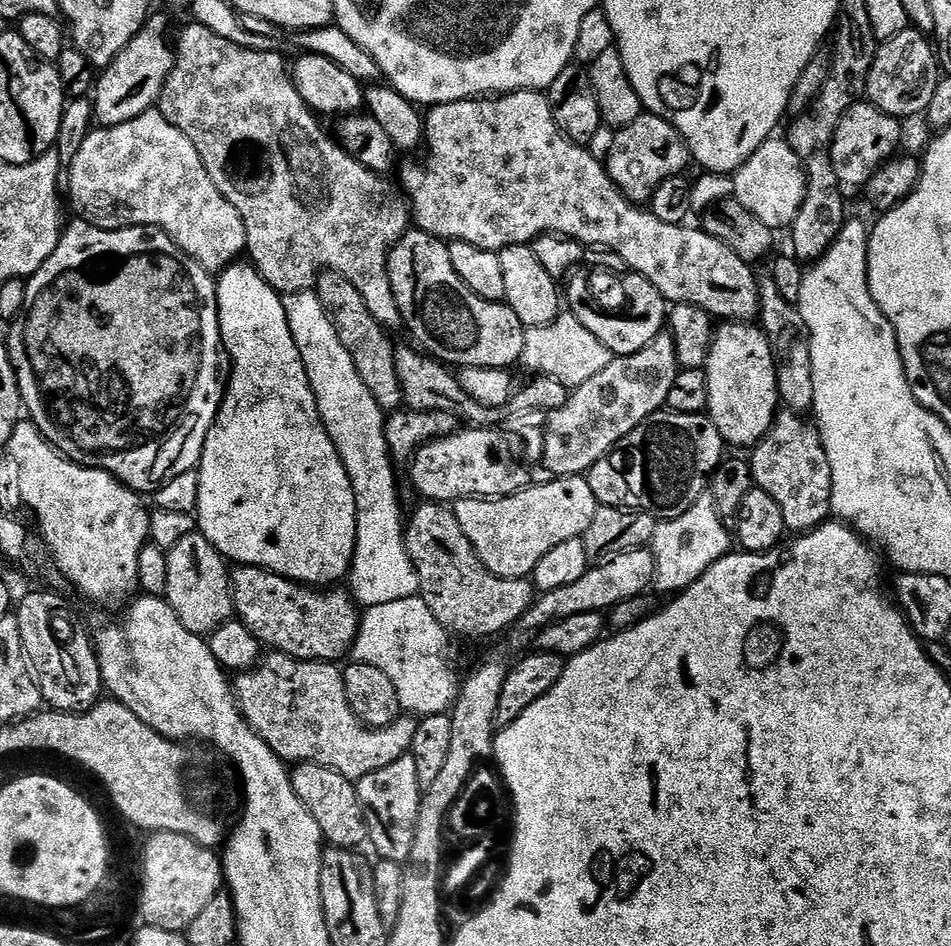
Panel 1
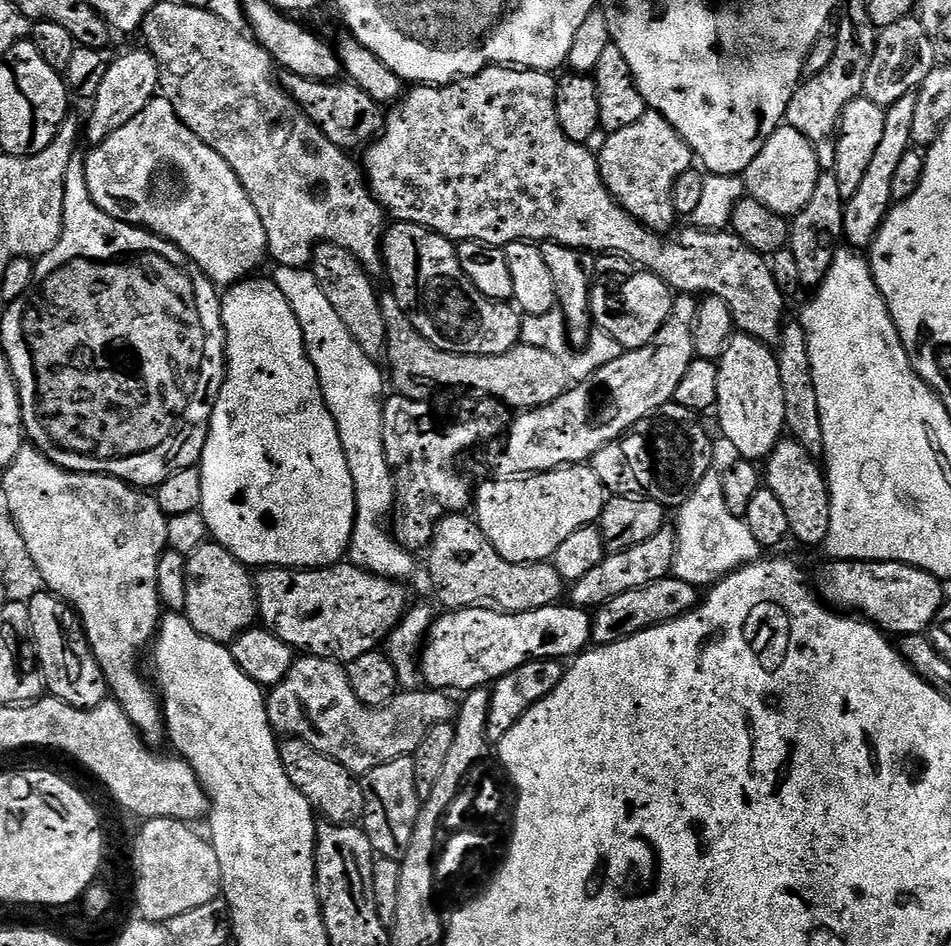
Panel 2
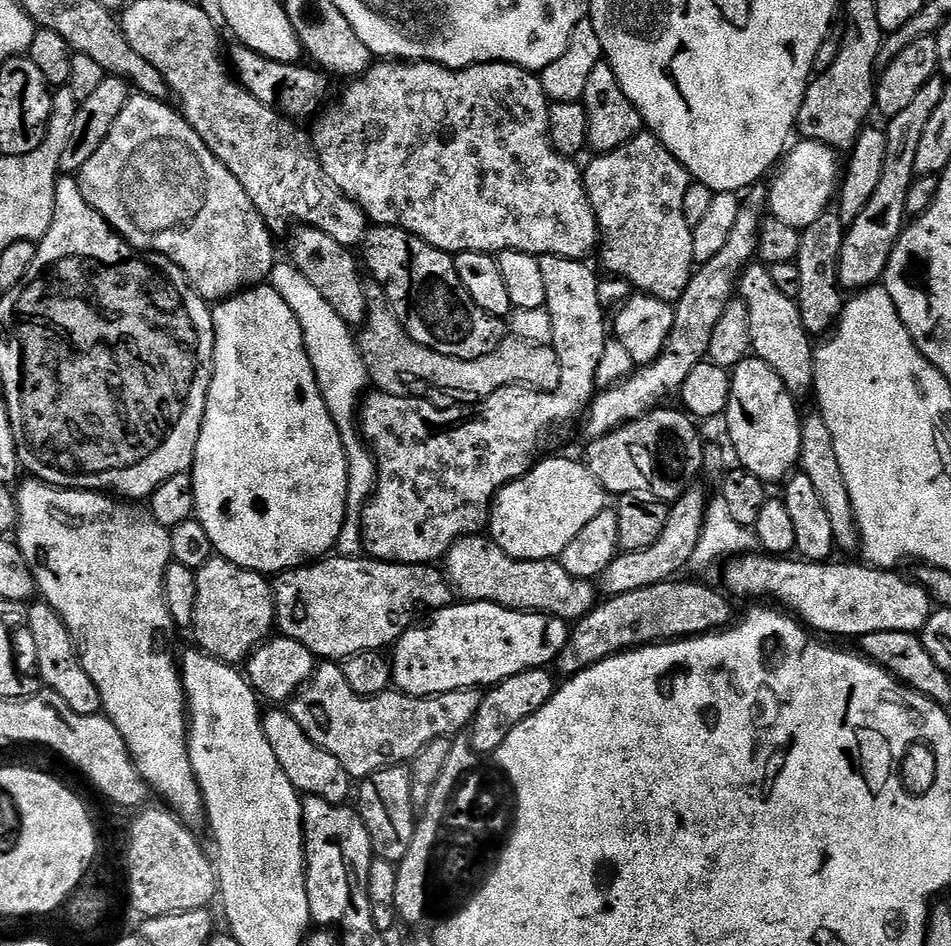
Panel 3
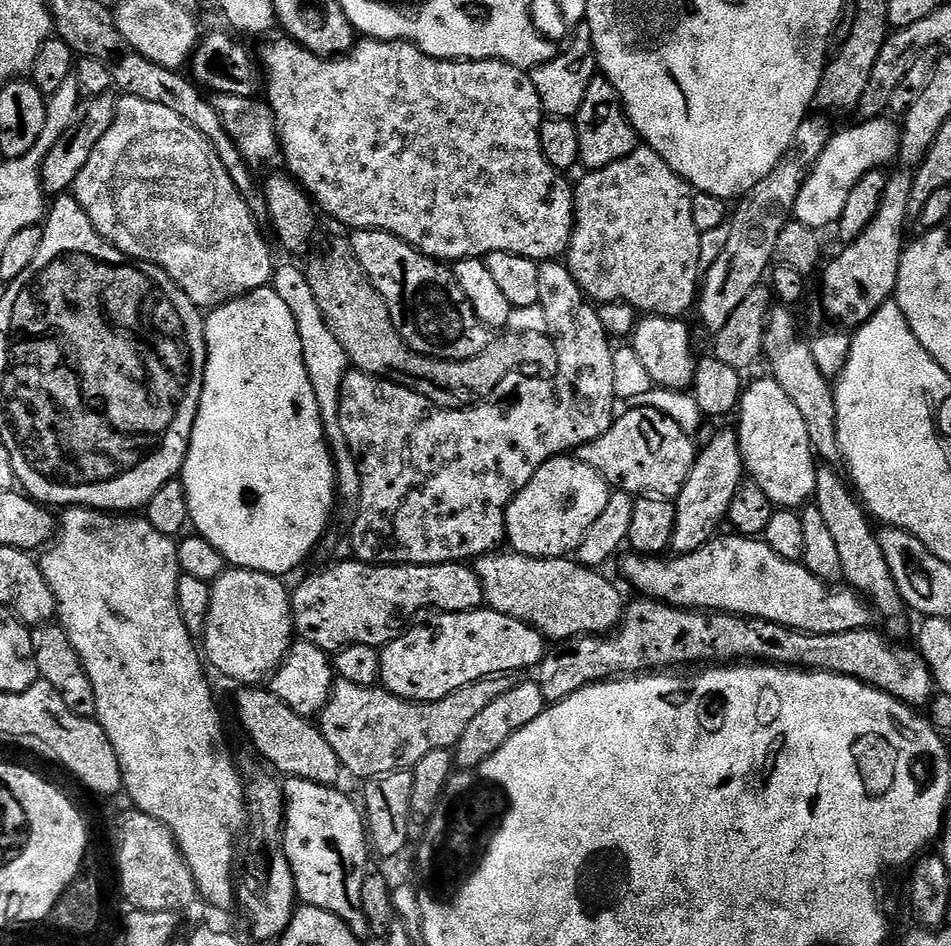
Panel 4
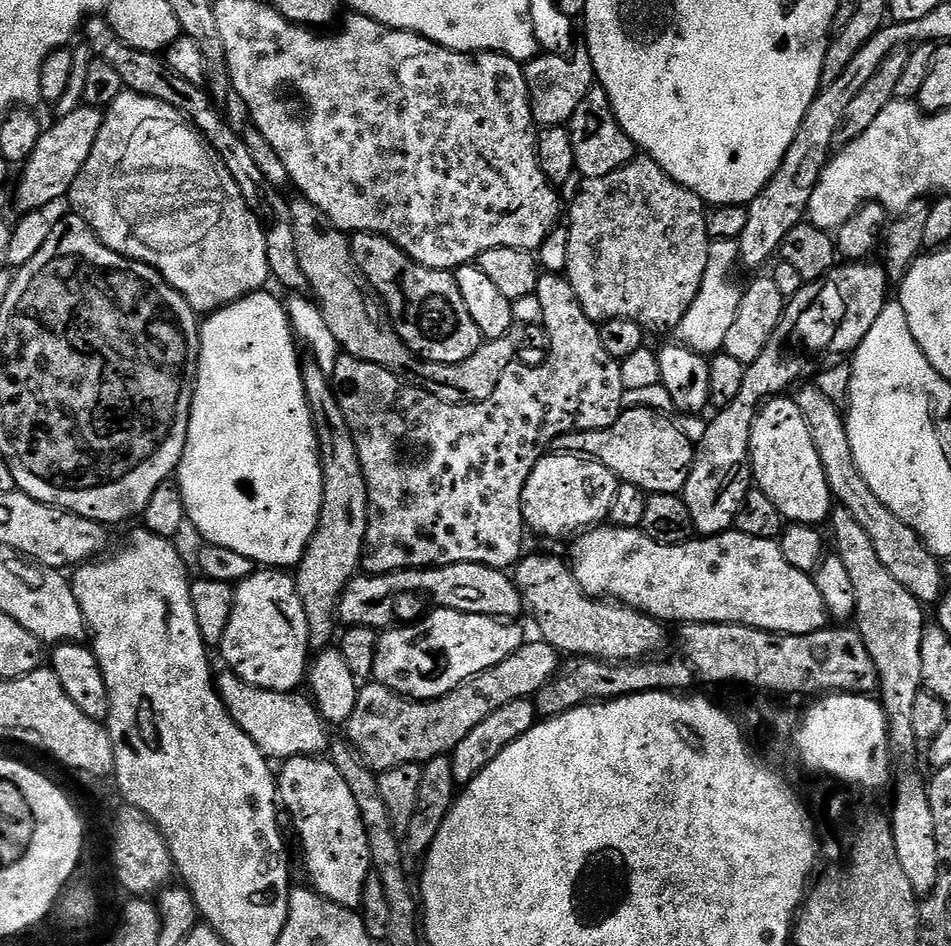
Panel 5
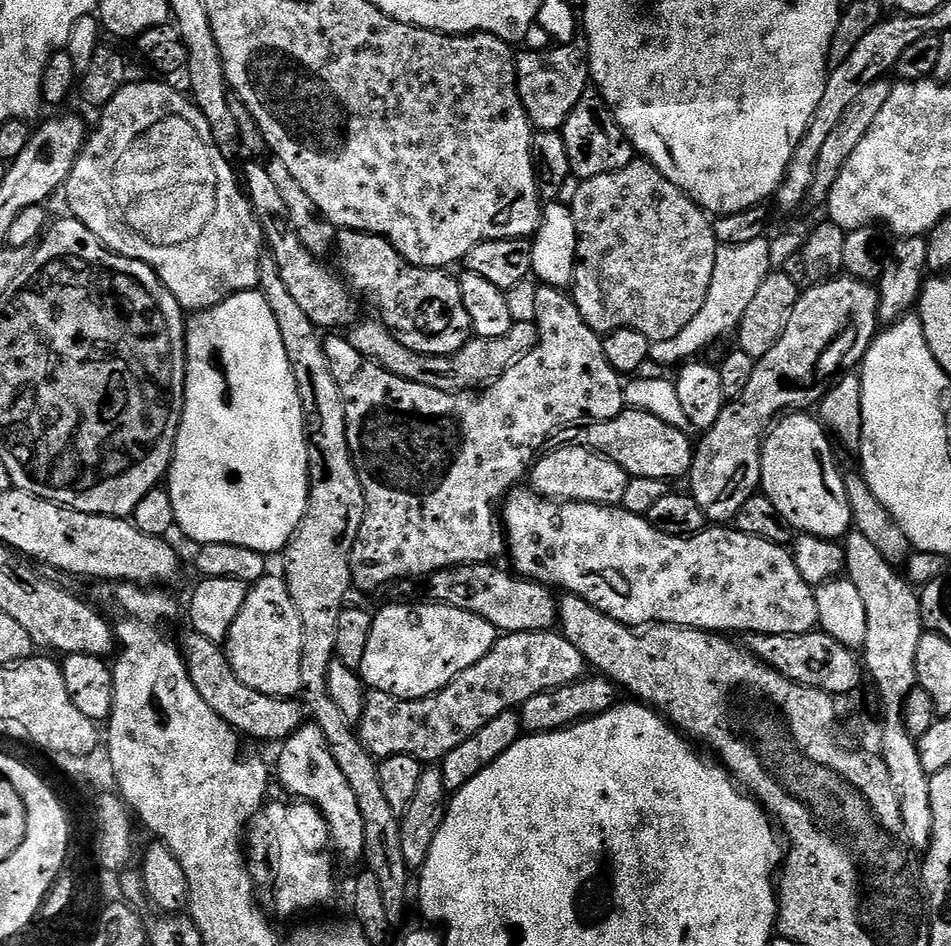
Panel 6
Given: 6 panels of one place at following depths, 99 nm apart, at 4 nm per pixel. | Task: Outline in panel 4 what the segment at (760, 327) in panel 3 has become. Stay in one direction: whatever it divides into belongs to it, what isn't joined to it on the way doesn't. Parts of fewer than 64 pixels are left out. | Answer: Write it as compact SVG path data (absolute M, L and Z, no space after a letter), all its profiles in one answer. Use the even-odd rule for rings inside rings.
M776 306L768 314L768 325L764 331L764 355L772 367L771 379L786 390L790 402L794 402L798 414L802 414L802 422L806 422L806 434L810 434L815 455L825 465L836 466L841 463L840 443L838 442L838 410L836 409L836 393L829 377L818 370L814 362L812 345L807 339L800 337L800 328L792 317L793 309L788 306Z

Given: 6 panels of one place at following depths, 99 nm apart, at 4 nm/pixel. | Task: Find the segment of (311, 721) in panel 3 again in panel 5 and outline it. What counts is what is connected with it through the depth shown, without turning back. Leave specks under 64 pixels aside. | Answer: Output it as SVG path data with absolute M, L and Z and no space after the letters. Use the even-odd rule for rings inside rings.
M536 638L533 644L532 641L525 642L517 652L510 654L510 658L506 658L504 662L498 662L498 666L490 666L490 670L462 682L457 688L450 690L450 694L438 700L409 700L397 696L384 684L365 683L358 694L354 714L350 714L348 719L346 739L356 749L360 759L377 774L403 764L422 766L430 758L451 754L458 746L458 742L462 742L462 738L466 738L466 734L474 730L474 726L480 725L488 715L494 714L494 710L506 706L506 702L535 697L536 692L542 690L542 686L555 674L557 667L556 649L551 648L543 638Z

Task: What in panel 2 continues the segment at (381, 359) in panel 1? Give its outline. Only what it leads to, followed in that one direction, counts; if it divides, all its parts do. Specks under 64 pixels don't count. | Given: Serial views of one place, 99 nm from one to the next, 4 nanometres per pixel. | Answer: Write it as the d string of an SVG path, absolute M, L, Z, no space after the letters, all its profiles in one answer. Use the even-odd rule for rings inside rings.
M324 244L315 249L310 261L310 272L318 289L329 299L330 305L334 306L339 318L362 350L373 358L383 357L387 342L386 312L380 309L380 300L372 289L371 278L368 277L371 275L360 261L349 256L345 248L339 248L336 244Z

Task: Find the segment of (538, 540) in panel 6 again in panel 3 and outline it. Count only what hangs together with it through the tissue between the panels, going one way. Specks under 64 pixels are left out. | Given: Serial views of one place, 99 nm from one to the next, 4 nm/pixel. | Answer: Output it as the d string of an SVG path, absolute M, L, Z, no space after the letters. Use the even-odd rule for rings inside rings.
M745 554L727 561L723 569L723 587L733 597L753 596L756 599L753 601L775 602L783 606L789 613L799 617L813 633L825 632L828 636L853 638L890 631L919 634L932 617L932 597L920 584L909 577L908 581L906 577L899 576L899 571L873 568L864 562L805 562L800 558L756 555Z

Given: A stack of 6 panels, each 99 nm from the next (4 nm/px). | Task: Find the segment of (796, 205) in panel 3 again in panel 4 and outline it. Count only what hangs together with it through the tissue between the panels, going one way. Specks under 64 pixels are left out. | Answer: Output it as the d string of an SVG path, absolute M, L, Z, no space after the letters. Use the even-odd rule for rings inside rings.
M877 118L856 122L853 128L845 132L837 131L828 140L826 150L812 167L812 173L806 178L794 209L795 219L806 226L817 230L825 230L837 223L846 206L846 198L850 190L854 190L857 180L861 180L868 172L879 169L880 164L888 164L898 156L898 128L888 118Z

